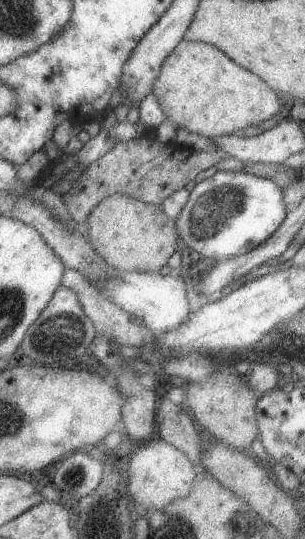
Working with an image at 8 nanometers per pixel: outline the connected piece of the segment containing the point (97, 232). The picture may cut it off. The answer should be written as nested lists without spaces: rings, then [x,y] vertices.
[[[128,194],[104,199],[88,216],[88,237],[106,262],[118,270],[158,272],[178,250],[178,225],[162,205],[148,204]]]

